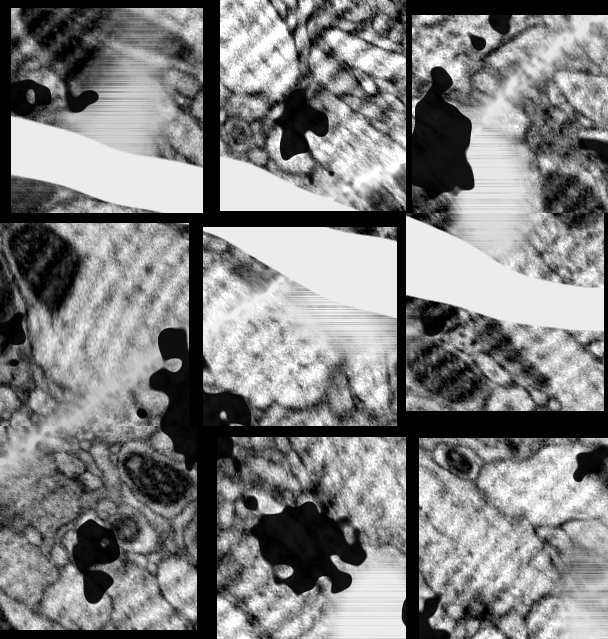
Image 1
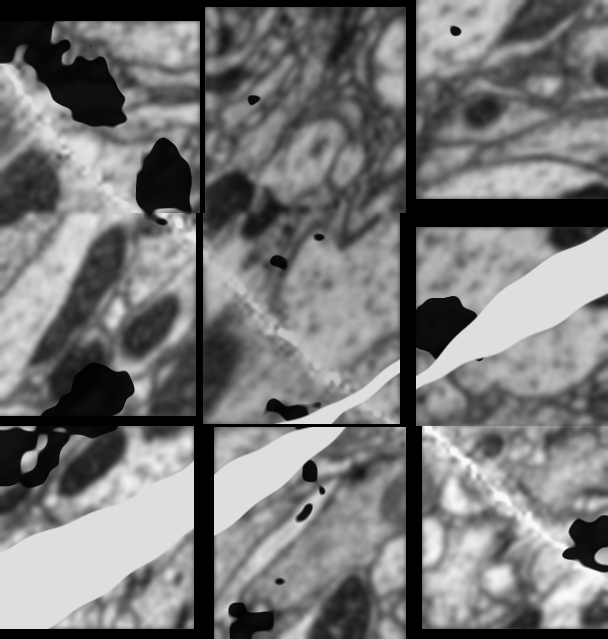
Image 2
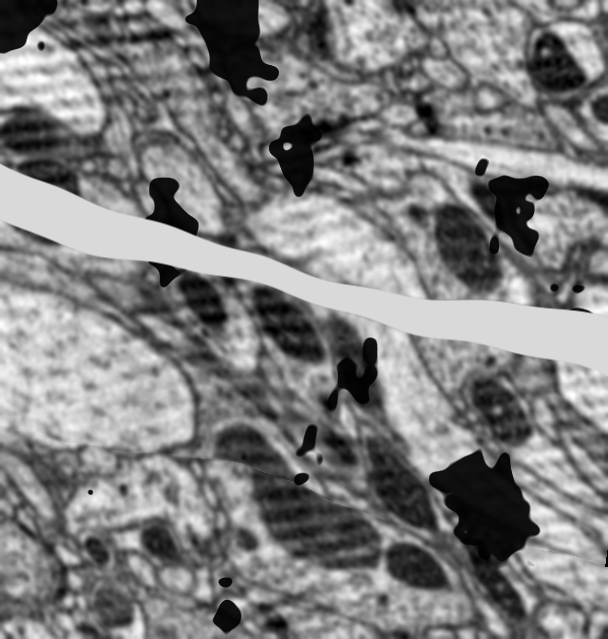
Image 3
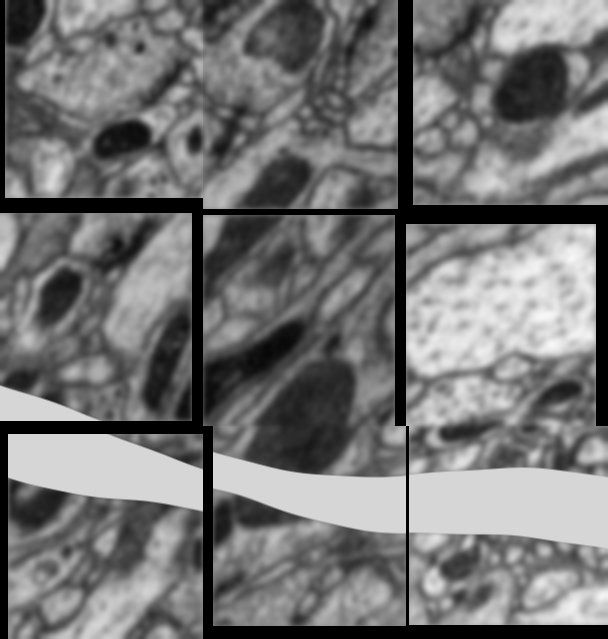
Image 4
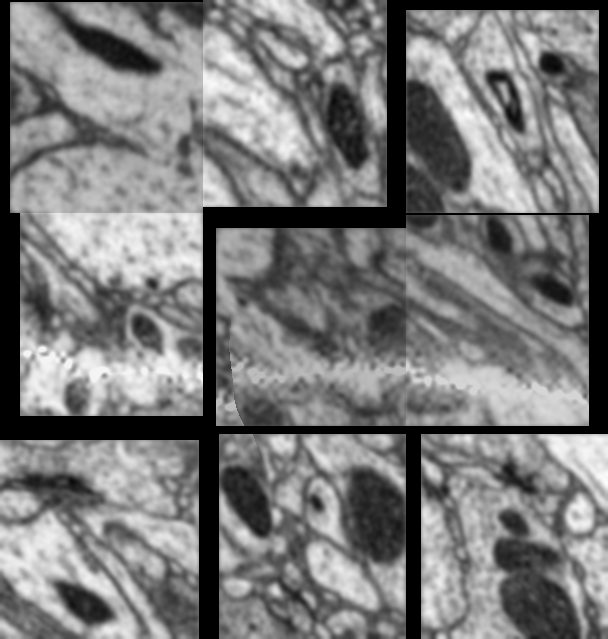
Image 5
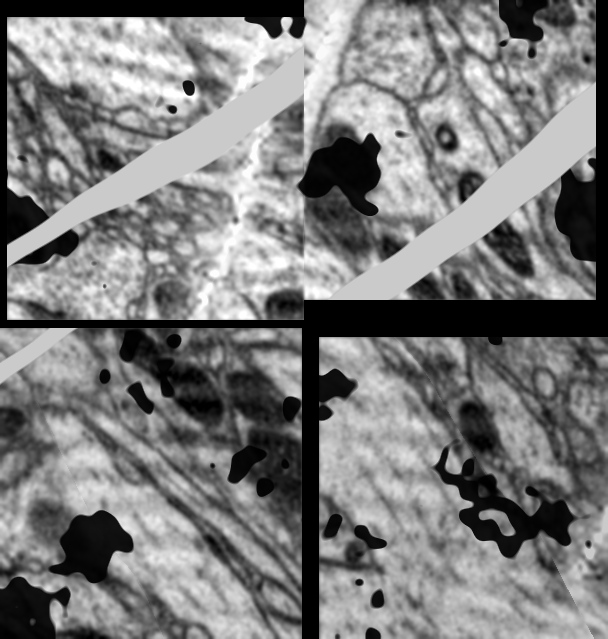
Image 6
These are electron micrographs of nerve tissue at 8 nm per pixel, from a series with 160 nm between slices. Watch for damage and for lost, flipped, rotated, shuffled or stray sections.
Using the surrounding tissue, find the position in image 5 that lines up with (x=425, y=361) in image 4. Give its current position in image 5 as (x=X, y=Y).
(x=280, y=285)

